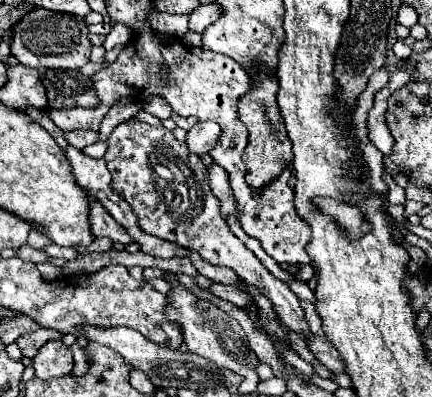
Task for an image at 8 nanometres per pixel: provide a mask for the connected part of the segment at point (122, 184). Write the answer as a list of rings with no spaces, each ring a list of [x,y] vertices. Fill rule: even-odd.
[[[128,120],[112,130],[104,160],[112,174],[110,186],[132,206],[138,226],[144,232],[190,248],[210,264],[232,268],[238,276],[242,276],[244,282],[258,288],[272,302],[274,314],[288,330],[300,334],[304,340],[310,338],[310,326],[300,300],[286,282],[274,278],[264,264],[232,234],[230,226],[220,216],[218,198],[210,190],[206,176],[208,168],[196,154],[192,154],[190,160],[186,142],[178,142],[162,124],[150,126],[138,120]],[[160,166],[168,170],[168,176],[166,172],[156,172]]]

